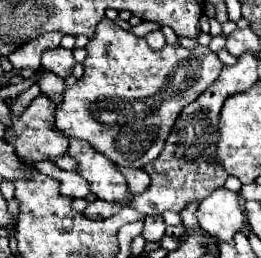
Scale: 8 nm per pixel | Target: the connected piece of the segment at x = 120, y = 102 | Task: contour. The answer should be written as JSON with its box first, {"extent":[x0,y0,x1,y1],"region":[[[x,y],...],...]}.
{"extent":[56,17,222,169],"region":[[[106,17],[98,23],[86,51],[88,57],[84,61],[84,77],[72,87],[66,87],[64,101],[56,109],[56,127],[68,137],[88,141],[98,153],[106,155],[120,167],[142,169],[146,163],[154,161],[160,155],[180,111],[202,95],[202,91],[216,81],[222,69],[218,55],[208,47],[196,45],[194,49],[184,49],[182,45],[164,45],[162,49],[154,51],[144,37],[136,37],[134,33],[120,29]]]}

